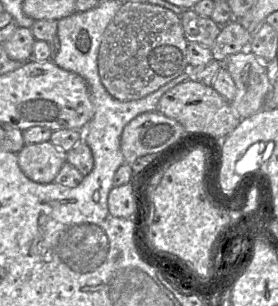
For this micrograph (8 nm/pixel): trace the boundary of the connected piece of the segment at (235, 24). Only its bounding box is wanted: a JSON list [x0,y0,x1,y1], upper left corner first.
[211,19,251,62]

